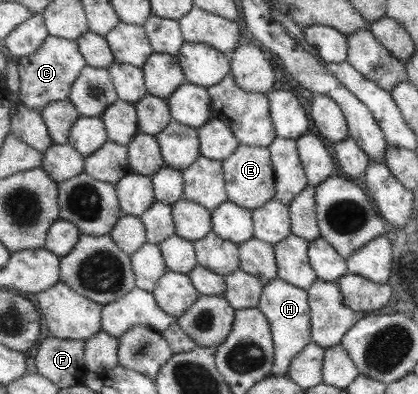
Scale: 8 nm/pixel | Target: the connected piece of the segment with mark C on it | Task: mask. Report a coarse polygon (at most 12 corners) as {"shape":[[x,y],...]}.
{"shape":[[53,35],[19,58],[19,104],[69,100],[88,65],[77,40]]}

